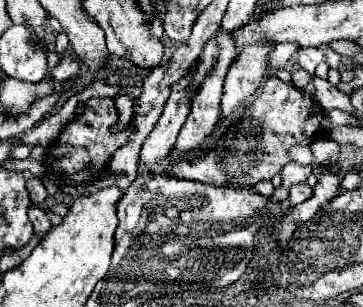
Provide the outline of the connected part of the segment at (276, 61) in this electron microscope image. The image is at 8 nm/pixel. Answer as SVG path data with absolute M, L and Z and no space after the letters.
M280 43L280 45L276 45L276 49L274 49L272 55L270 55L270 65L272 65L274 69L284 67L286 61L292 57L292 53L294 53L298 47L300 47L300 45L292 45L292 43Z

